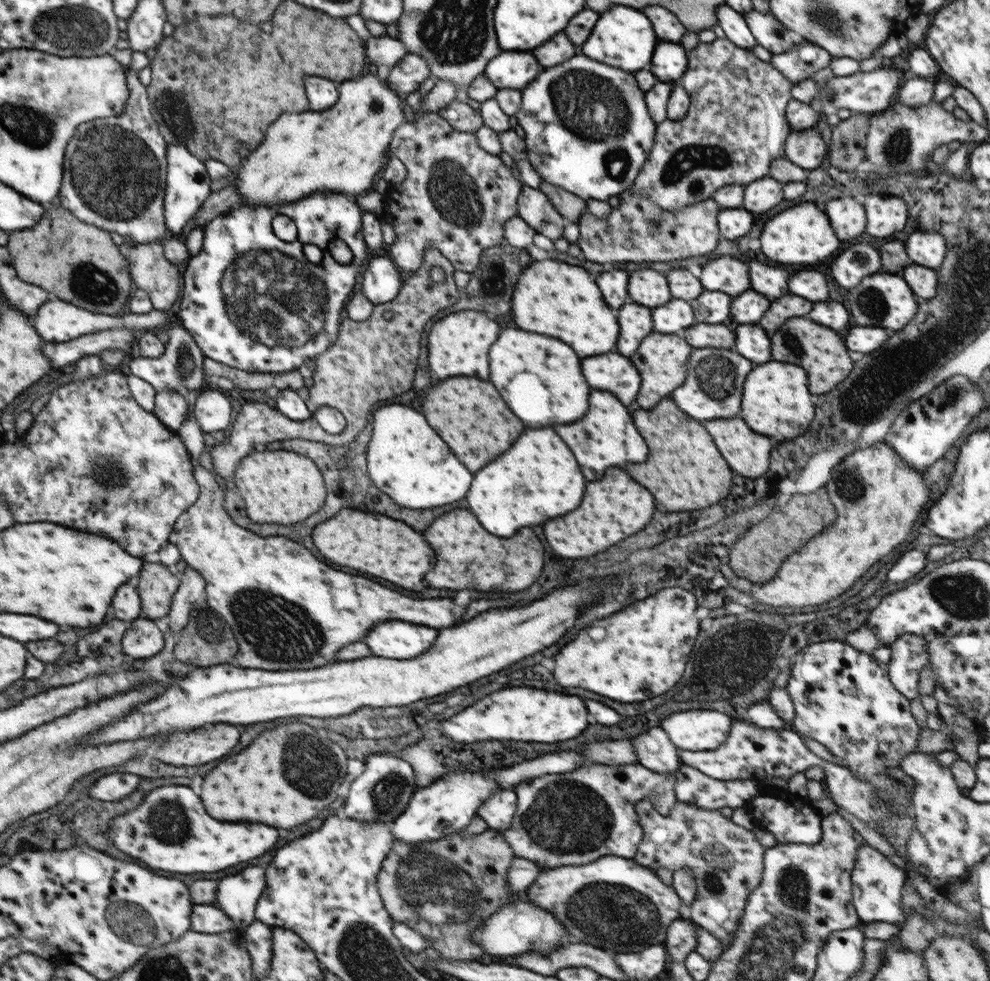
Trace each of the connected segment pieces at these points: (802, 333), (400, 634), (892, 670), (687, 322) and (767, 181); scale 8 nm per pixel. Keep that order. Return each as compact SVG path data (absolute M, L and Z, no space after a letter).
M792 318L772 334L772 358L778 362L798 364L808 372L808 388L814 394L830 392L838 386L852 370L852 360L848 358L848 350L842 338L824 326L818 326L806 318Z
M388 620L372 628L368 636L364 636L364 642L376 656L408 660L426 652L436 640L436 634L438 632L428 626Z
M904 634L890 645L891 660L887 663L890 681L898 692L910 701L919 698L919 672L928 663L926 640L914 634Z
M678 298L670 300L668 304L664 304L660 308L654 308L652 318L654 318L654 330L666 332L666 334L676 334L694 324L692 306Z
M770 176L747 184L744 192L742 207L750 212L766 212L784 200L783 184Z

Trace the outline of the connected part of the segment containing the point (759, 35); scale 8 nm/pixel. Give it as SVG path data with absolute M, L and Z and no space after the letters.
M752 10L744 14L744 18L757 44L772 55L790 50L798 40L774 15Z

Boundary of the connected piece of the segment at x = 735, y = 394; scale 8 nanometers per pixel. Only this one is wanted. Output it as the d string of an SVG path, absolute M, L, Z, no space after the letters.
M700 348L692 352L686 368L688 368L686 382L672 392L672 400L678 404L682 412L700 422L714 418L734 418L740 412L742 384L754 368L750 360L744 360L744 356L730 350Z

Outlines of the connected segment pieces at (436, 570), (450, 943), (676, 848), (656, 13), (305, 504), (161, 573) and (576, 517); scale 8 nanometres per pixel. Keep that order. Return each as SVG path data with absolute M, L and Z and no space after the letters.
M452 510L436 518L424 538L438 558L436 566L426 574L426 582L432 588L490 590L506 584L508 592L518 592L528 588L544 566L544 546L530 528L522 528L512 538L498 538L486 532L468 510Z
M488 828L482 834L465 834L462 829L449 838L415 844L396 839L392 845L377 876L379 894L392 921L402 922L429 938L432 947L444 954L446 960L490 960L471 934L488 916L507 905L514 893L507 884L507 870L515 854L500 831Z
M644 798L635 806L639 823L643 828L643 837L633 859L643 867L650 868L651 871L668 868L676 872L678 869L688 867L697 882L697 898L691 902L687 915L694 924L705 928L712 936L718 937L724 947L728 946L737 933L747 898L762 880L765 847L758 842L750 829L734 824L734 821L720 813L720 809L706 810L677 801L670 814L662 816L654 808L654 803L652 798Z
M660 5L644 8L644 14L650 19L659 42L670 41L679 43L687 33L687 28L678 20L678 17L666 7Z
M272 450L250 454L236 468L234 480L238 480L238 488L246 492L244 502L252 522L294 524L318 512L326 500L326 486L320 470L310 458L296 452Z
M146 558L146 572L142 572L142 584L138 584L142 610L149 620L166 619L178 588L178 578L158 562Z
M608 468L598 482L588 484L582 506L568 516L546 522L544 534L554 552L562 558L592 556L602 552L602 548L610 548L612 544L618 544L618 540L640 532L652 520L654 506L654 496L646 492L646 488L634 482L624 470Z

